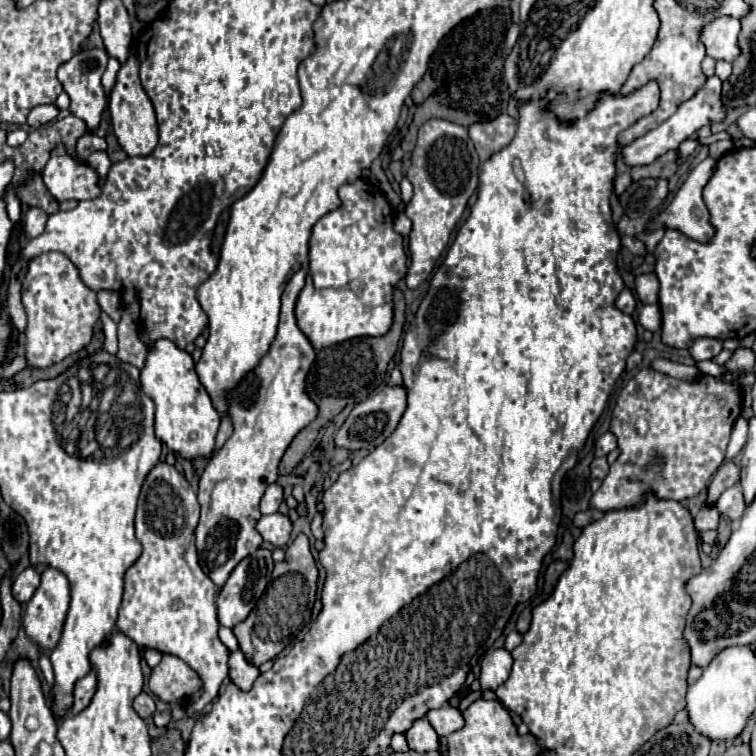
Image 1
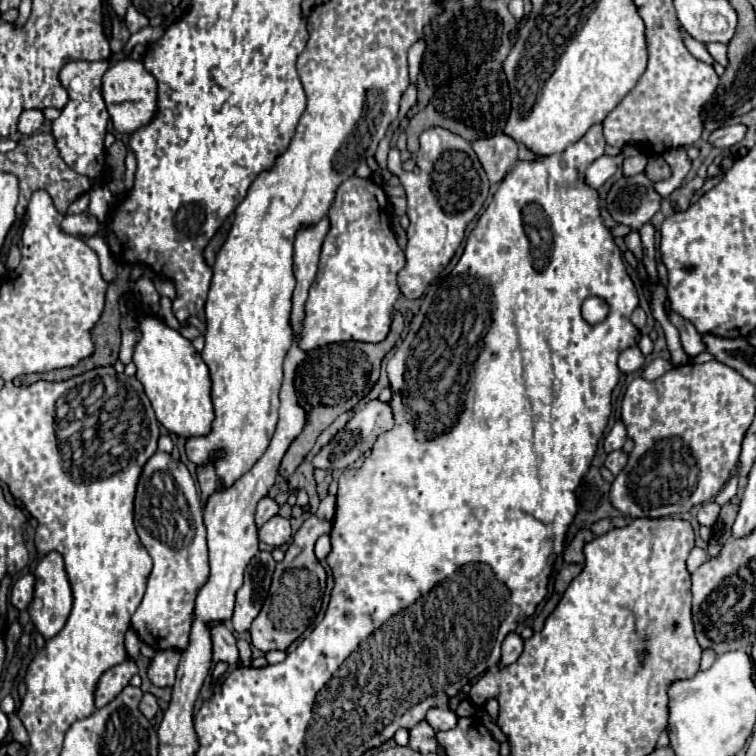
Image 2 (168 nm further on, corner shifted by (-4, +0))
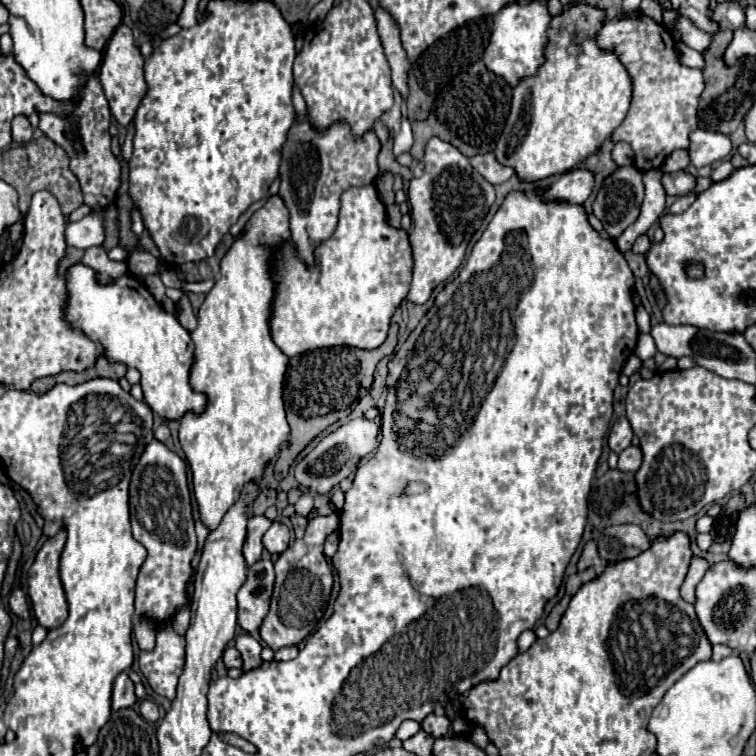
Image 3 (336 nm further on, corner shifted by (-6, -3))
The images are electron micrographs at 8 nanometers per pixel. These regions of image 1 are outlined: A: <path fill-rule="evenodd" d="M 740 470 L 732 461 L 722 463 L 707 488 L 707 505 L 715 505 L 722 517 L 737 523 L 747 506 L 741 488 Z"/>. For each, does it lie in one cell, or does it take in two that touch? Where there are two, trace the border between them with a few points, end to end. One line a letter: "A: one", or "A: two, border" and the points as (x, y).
A: two, border (738, 483), (735, 482), (730, 485), (717, 498), (715, 505)

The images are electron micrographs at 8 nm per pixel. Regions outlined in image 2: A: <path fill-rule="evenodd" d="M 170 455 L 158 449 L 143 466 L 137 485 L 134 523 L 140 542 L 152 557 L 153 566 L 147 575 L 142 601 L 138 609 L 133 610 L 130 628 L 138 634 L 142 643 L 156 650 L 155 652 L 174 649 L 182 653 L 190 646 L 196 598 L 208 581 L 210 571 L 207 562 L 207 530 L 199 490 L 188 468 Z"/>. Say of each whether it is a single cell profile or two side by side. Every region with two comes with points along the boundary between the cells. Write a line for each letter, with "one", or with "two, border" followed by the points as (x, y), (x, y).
A: one

